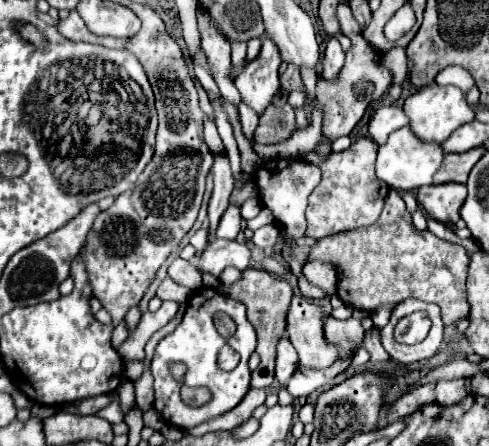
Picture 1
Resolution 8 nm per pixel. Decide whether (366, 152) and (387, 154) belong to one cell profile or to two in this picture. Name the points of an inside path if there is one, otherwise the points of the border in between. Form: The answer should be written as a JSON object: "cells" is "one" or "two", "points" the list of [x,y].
{"cells":"two","points":[[379,145],[375,165],[376,176],[378,176],[380,180],[383,180],[391,189]]}

